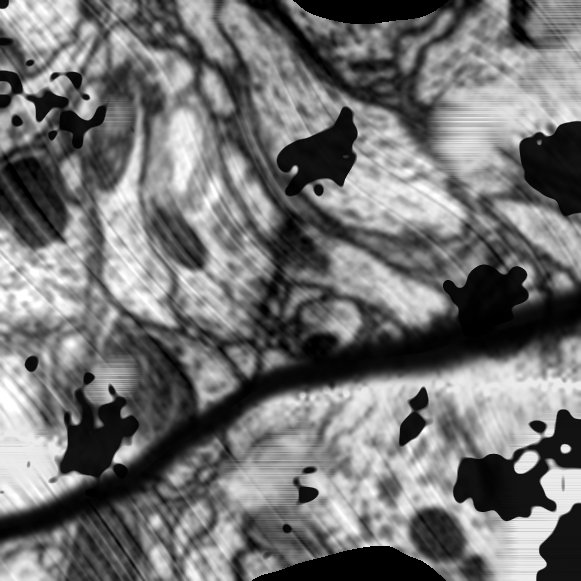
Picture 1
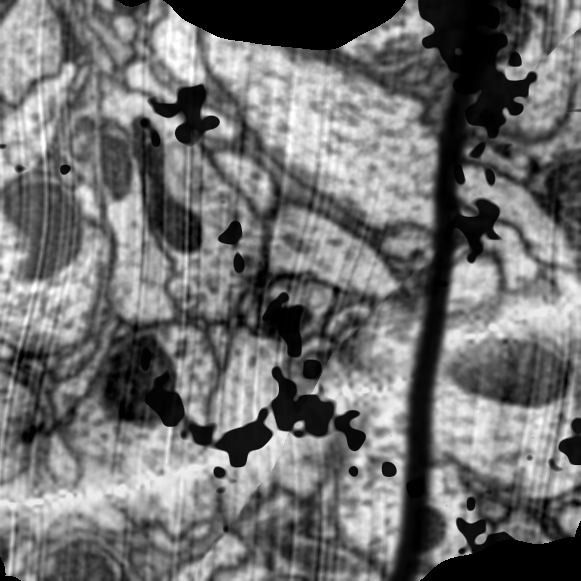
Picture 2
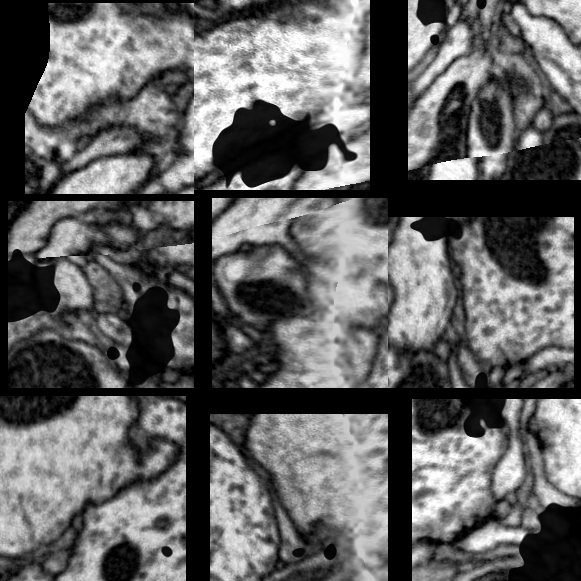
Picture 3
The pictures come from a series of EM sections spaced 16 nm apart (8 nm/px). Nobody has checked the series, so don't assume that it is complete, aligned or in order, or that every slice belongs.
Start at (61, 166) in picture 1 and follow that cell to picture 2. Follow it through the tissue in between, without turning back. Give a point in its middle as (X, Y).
(86, 197)

